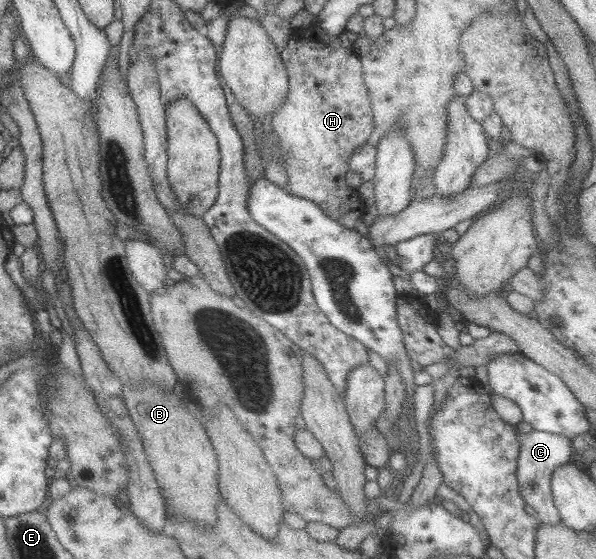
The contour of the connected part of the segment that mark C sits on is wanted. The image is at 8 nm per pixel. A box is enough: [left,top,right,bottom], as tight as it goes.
[515,426,576,524]

